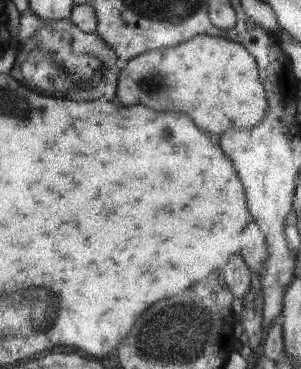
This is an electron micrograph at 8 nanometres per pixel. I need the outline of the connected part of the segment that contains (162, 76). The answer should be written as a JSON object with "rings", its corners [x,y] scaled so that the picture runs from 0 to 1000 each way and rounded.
{"rings":[[[651,95],[568,133],[492,138],[402,173],[385,257],[405,282],[498,282],[645,314],[684,358],[731,369],[757,347],[837,352],[884,325],[894,276],[837,146],[791,114]]]}

